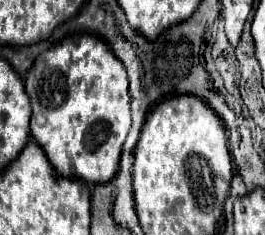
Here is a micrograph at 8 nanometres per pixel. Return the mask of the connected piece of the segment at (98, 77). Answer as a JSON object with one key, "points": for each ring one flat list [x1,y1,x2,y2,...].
{"points":[[91,33,71,35,41,53,25,79,31,99,31,135,43,147,59,175,107,183,119,169,121,149,131,127,127,73,103,39]]}

